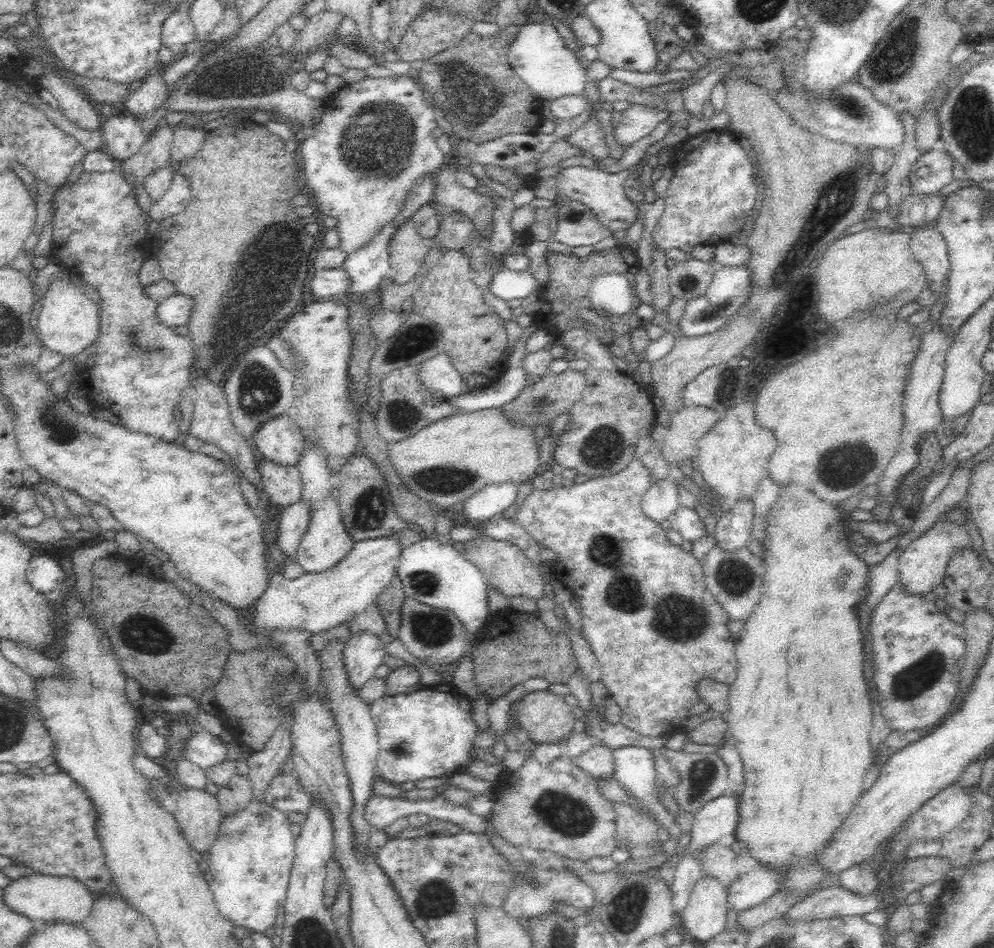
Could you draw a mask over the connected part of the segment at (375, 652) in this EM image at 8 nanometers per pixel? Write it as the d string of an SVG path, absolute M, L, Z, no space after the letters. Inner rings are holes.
M370 633L350 636L343 650L344 670L348 685L360 694L365 685L375 678L376 669L385 658L384 645Z

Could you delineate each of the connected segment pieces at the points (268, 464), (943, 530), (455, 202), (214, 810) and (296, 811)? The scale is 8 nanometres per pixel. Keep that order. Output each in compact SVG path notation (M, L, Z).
M256 453L257 472L259 472L265 493L278 509L300 500L302 481L294 465L276 463Z
M944 511L918 538L912 540L910 544L901 551L898 560L898 572L900 583L910 591L910 593L925 596L932 591L938 584L943 584L944 574L948 566L948 560L952 558L954 552L971 546L972 538L966 528L966 523L956 523L946 519Z
M443 167L435 175L433 197L435 202L462 212L482 235L490 238L494 229L494 203L488 192L460 187L454 170Z
M181 788L176 794L175 817L186 842L199 858L209 853L223 820L217 797L195 788Z
M294 773L279 774L266 790L265 802L286 815L290 822L302 823L309 807L309 794L302 788Z

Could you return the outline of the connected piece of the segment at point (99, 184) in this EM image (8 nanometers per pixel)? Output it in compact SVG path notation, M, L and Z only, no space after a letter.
M102 172L93 173L90 175L82 175L80 180L70 187L67 184L54 192L54 200L52 200L52 207L55 208L56 216L54 216L54 229L52 235L51 248L53 250L53 255L56 258L60 258L62 265L68 270L71 268L76 268L78 272L82 275L81 279L88 285L91 285L94 290L99 294L101 298L101 313L99 320L99 333L97 334L97 343L95 345L96 349L92 350L92 354L88 356L88 360L83 364L82 368L78 371L78 385L80 391L86 397L88 402L94 406L95 409L108 408L114 415L118 416L120 419L120 424L124 427L141 432L168 443L168 444L179 444L183 436L180 431L179 421L175 421L174 418L174 408L178 406L181 395L188 393L190 391L190 376L189 366L193 361L191 341L188 337L180 337L174 334L172 328L166 328L159 324L158 319L155 315L155 310L158 304L154 302L149 296L143 294L143 286L140 285L138 281L138 269L143 263L143 258L147 257L146 254L150 254L150 250L155 250L157 245L153 245L149 238L146 237L146 225L144 224L144 219L142 217L142 210L138 203L136 202L136 196L131 193L131 188L126 180L117 172Z

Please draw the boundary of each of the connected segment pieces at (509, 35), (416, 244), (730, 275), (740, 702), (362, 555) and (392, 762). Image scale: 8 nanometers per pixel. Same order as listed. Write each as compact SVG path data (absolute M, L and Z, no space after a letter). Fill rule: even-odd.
M512 24L512 26L498 29L492 36L478 36L470 32L454 46L440 51L432 58L427 58L418 70L418 82L422 84L423 90L435 100L437 112L452 123L453 132L449 135L449 139L454 146L460 140L469 140L472 146L475 146L511 133L532 134L541 124L542 98L534 94L528 85L515 75L509 63L508 51L518 30L520 30L520 25Z
M414 222L396 226L388 243L392 283L402 285L416 277L429 251L428 243L418 234Z
M743 264L740 266L720 266L714 273L708 291L702 297L686 302L685 312L676 325L676 332L681 336L699 337L720 330L748 301L750 288L752 288L750 274Z
M788 486L788 490L782 490L782 496L780 496L780 500L778 500L778 504L774 506L774 510L771 510L769 515L767 516L767 534L769 535L769 551L766 555L765 566L764 566L764 588L762 592L762 598L758 600L758 604L756 604L756 608L754 608L754 613L750 614L748 620L745 620L744 628L740 632L740 637L736 639L735 644L735 656L738 660L738 669L737 669L737 678L735 682L729 686L729 707L727 713L724 715L724 720L727 722L727 737L732 741L733 745L738 751L740 756L740 761L742 761L742 767L744 767L744 789L742 793L738 795L737 799L739 800L739 819L735 828L735 840L736 842L741 842L742 846L746 847L748 850L748 854L756 860L759 866L763 866L763 868L769 868L769 870L773 870L773 872L777 872L777 874L781 874L781 883L779 884L779 889L777 892L786 892L792 897L792 899L800 899L800 903L806 901L808 898L811 898L812 894L817 894L820 890L826 889L826 885L824 882L833 876L826 867L822 867L820 863L818 863L818 852L822 852L826 846L830 846L830 842L832 842L832 836L836 834L836 830L842 826L842 822L848 818L848 814L852 812L852 808L854 808L854 804L857 802L858 797L863 793L862 785L863 778L866 774L866 770L870 768L873 758L872 752L870 748L870 733L872 728L872 721L874 713L872 713L872 707L870 707L871 700L868 700L868 690L866 690L866 684L864 684L864 678L862 678L862 648L860 648L860 642L862 642L861 632L859 629L859 620L857 619L857 606L862 600L862 598L866 598L869 588L868 588L868 567L864 560L857 558L856 555L850 553L850 548L852 546L848 545L844 538L846 538L846 531L848 531L844 525L842 525L842 520L844 520L844 515L840 515L838 513L838 509L835 507L836 504L832 504L832 506L828 506L826 502L820 502L814 494L808 494L808 490L804 490L804 488L798 488L798 486Z
M402 531L358 541L334 566L320 572L304 571L298 578L284 578L280 570L269 574L269 583L255 602L252 615L254 635L304 631L308 635L325 632L352 621L374 604L395 576L402 545Z
M453 684L422 687L413 694L387 695L367 703L377 730L379 758L376 764L380 779L399 786L402 782L416 782L421 778L447 778L467 769L471 762L476 724L472 721L469 698Z

